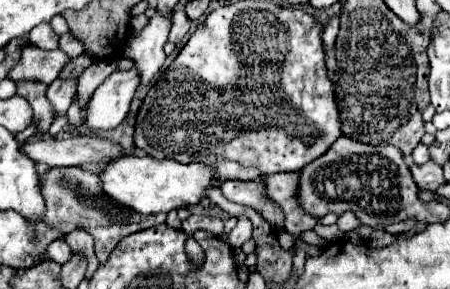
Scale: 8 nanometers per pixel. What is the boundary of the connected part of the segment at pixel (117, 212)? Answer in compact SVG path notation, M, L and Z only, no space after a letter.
M53 167L43 179L41 179L43 197L47 201L47 213L43 221L47 221L49 227L59 229L63 235L71 229L83 227L95 237L95 255L99 263L105 263L115 249L115 245L129 233L137 233L147 227L155 227L165 223L167 213L157 215L141 215L131 209L123 209L121 205L111 205L103 193L99 193L99 177L91 171L85 171L81 167Z

